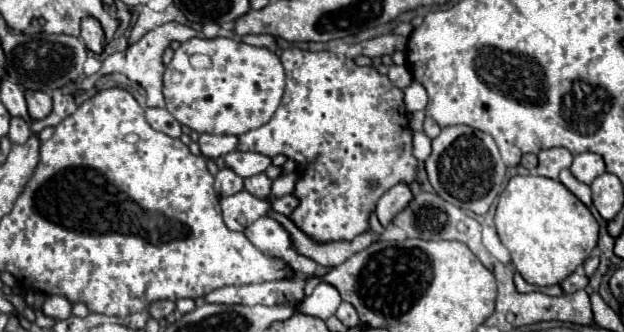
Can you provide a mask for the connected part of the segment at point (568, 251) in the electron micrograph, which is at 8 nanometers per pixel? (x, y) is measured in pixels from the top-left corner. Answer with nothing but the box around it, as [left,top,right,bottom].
[495,175,599,285]

